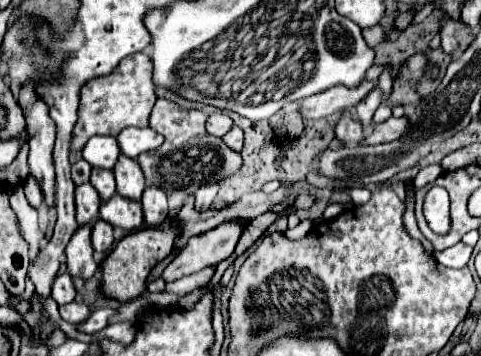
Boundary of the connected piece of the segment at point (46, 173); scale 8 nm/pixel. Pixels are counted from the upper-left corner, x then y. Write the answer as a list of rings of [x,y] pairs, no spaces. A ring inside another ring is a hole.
[[[27,84],[27,88],[19,90],[19,106],[27,120],[27,130],[31,132],[29,140],[29,176],[37,180],[43,192],[43,200],[47,208],[55,206],[55,170],[53,170],[53,142],[55,142],[55,122],[49,118],[47,104],[35,98],[35,84]]]

